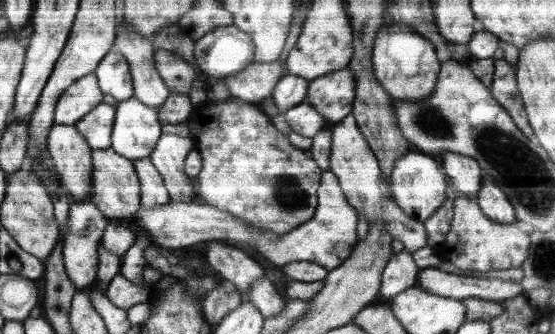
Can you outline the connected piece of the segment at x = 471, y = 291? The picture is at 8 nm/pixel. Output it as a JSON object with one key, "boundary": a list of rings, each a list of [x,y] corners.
{"boundary":[[[439,268],[422,269],[415,284],[429,293],[461,301],[467,298],[479,298],[499,303],[524,294],[520,282],[460,276],[443,272]]]}

